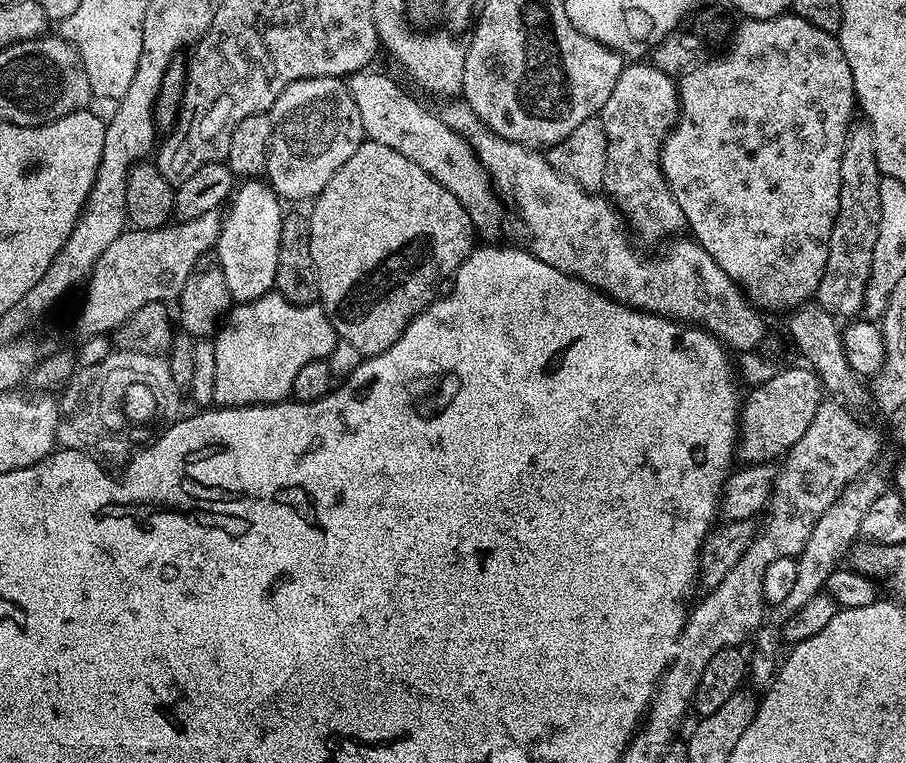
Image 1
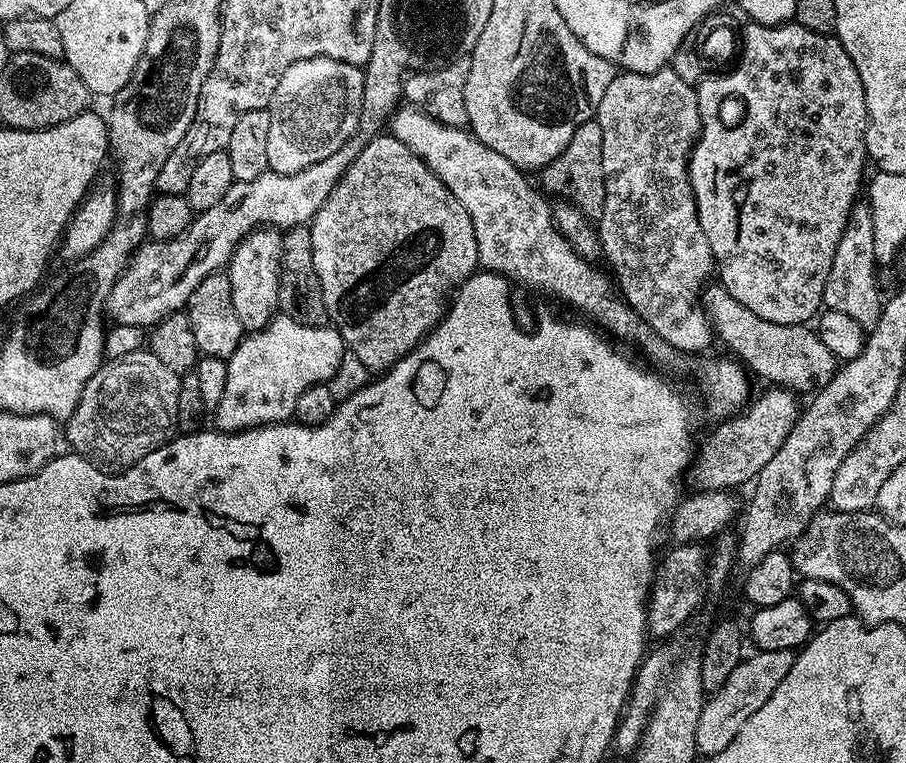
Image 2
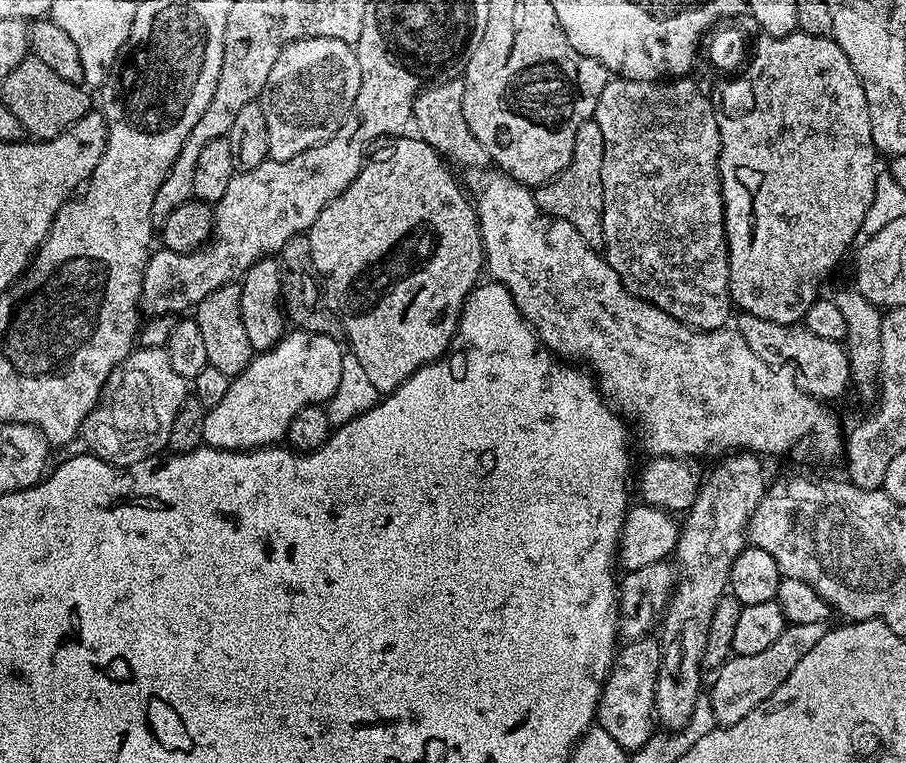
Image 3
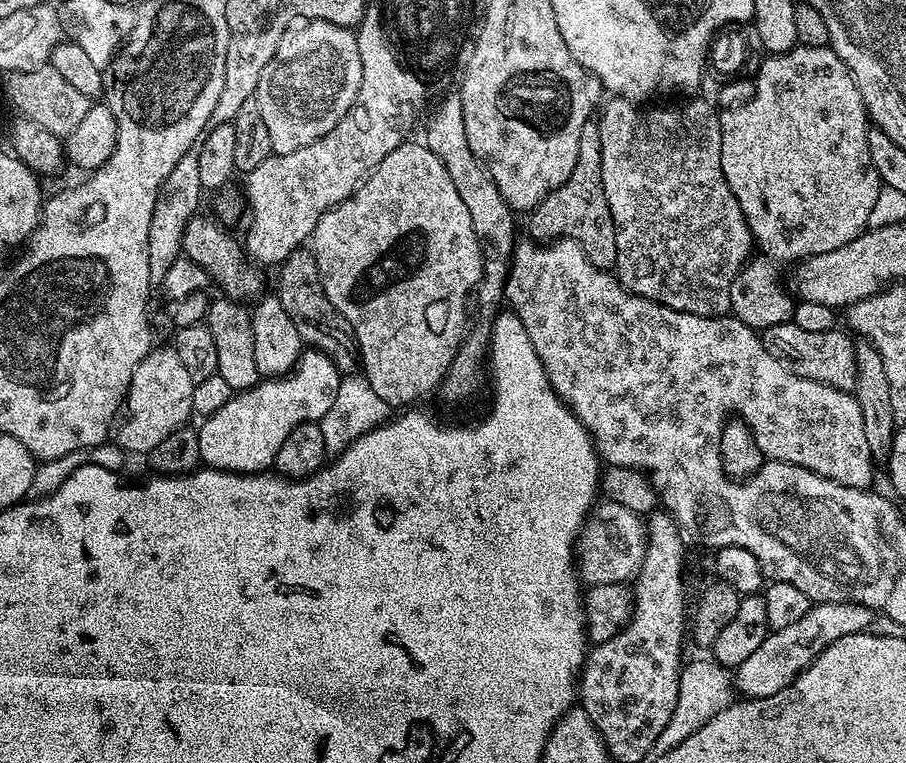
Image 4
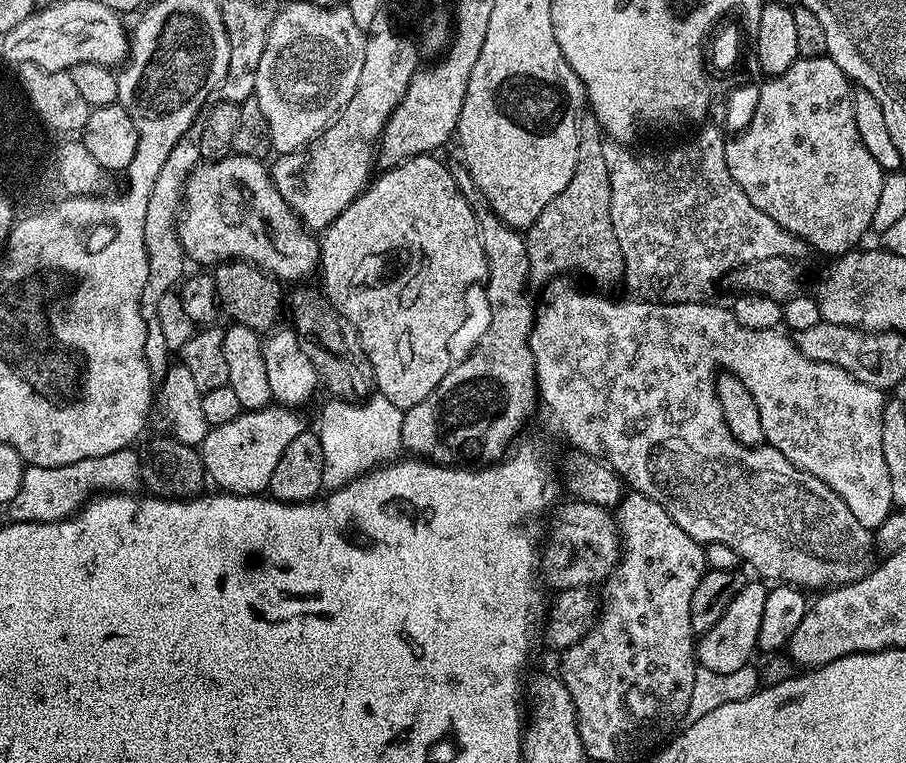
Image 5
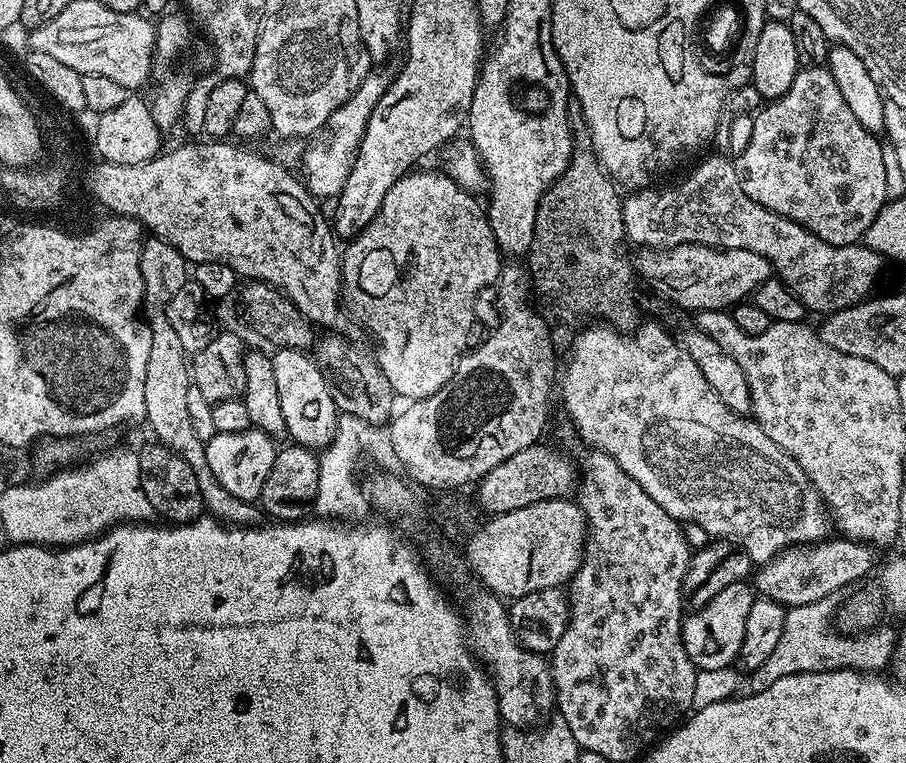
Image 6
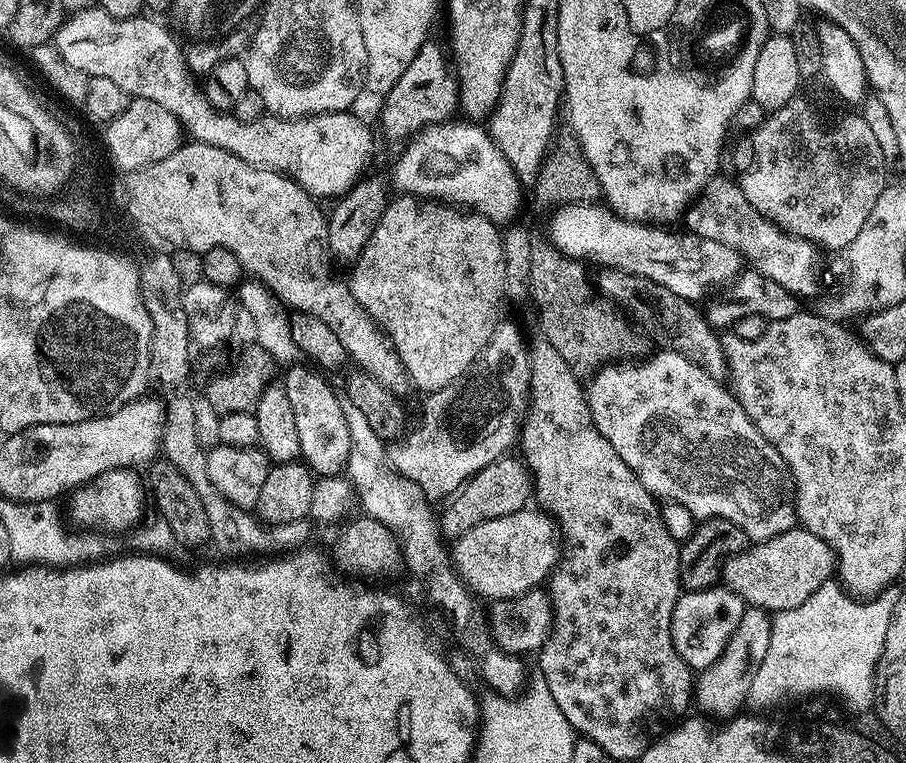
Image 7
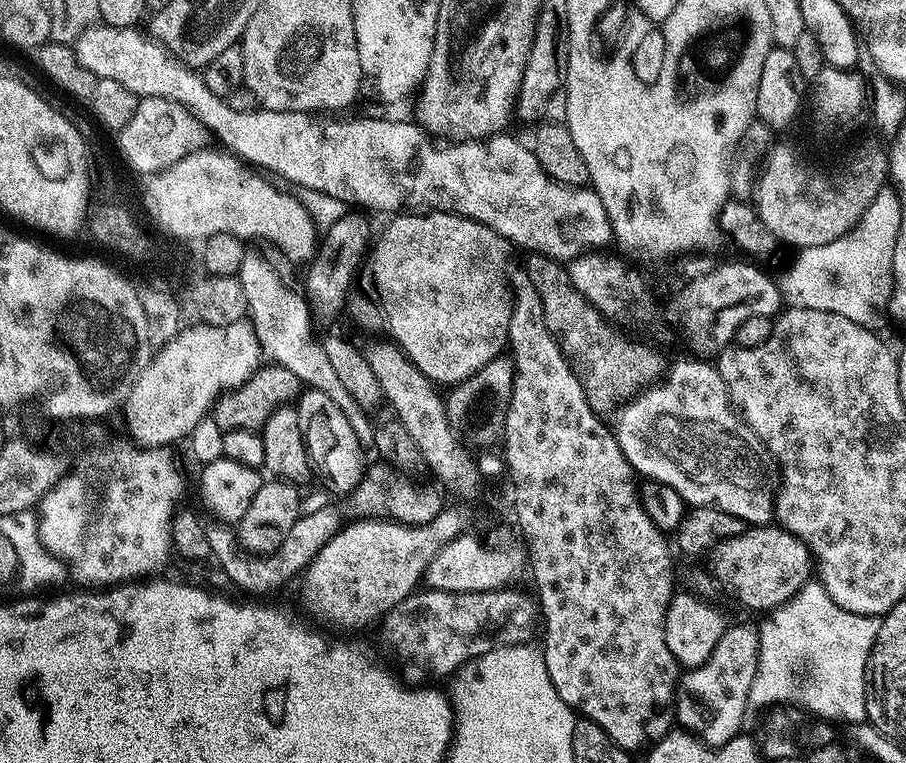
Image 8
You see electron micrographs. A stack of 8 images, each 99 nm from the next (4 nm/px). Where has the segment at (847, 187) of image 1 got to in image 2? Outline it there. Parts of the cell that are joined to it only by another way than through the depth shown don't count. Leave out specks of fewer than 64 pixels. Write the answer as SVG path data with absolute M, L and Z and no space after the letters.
M857 202L846 222L846 230L842 230L842 238L838 238L834 262L830 262L830 274L824 287L824 304L834 310L842 310L842 314L850 314L850 318L854 318L854 322L858 322L858 326L865 330L878 326L884 300L876 285L876 270L878 263L874 254L874 218L867 203Z

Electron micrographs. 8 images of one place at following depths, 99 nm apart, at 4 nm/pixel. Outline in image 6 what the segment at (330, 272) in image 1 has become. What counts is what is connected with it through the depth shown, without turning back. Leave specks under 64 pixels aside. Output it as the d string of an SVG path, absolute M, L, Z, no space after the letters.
M413 170L408 173L408 175L404 176L398 182L394 182L394 186L390 186L390 191L386 193L386 198L382 198L382 210L379 214L372 219L370 222L370 226L366 226L362 231L359 232L358 235L351 237L347 241L348 249L345 247L342 252L342 288L345 293L352 292L352 300L356 303L356 312L355 315L358 317L360 315L360 320L365 324L366 327L369 328L370 331L373 332L374 335L380 339L380 348L384 353L381 356L378 356L378 363L380 369L382 370L382 374L386 374L386 382L390 382L390 386L392 387L392 391L396 393L397 397L403 398L405 396L405 401L411 402L414 400L421 400L422 398L426 398L430 394L434 394L438 390L442 390L442 386L446 386L448 384L448 380L456 373L456 363L460 360L461 356L465 355L466 349L469 347L468 344L468 335L472 332L472 323L475 322L476 316L472 313L472 307L476 304L476 299L480 296L480 291L483 288L491 289L493 285L495 285L496 279L500 277L500 269L502 267L502 253L500 247L496 245L496 239L494 238L494 230L490 230L490 222L488 221L488 214L483 203L480 204L476 201L477 197L473 195L471 192L467 192L465 188L459 188L457 184L454 183L449 177L440 170L437 172L420 172L421 170Z

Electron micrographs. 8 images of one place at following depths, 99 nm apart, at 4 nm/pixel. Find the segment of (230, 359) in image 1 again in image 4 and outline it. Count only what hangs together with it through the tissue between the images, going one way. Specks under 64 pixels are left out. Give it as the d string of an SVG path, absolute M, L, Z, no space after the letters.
M305 350L301 352L295 368L293 368L288 375L261 379L260 383L253 386L253 388L247 388L245 392L235 393L232 400L230 402L226 402L226 406L222 406L222 410L218 410L218 414L203 417L201 424L204 425L199 425L198 428L198 450L200 451L201 461L203 461L207 467L217 468L219 472L238 472L241 474L267 473L276 463L276 455L278 454L278 450L282 450L282 442L286 442L286 438L290 438L290 430L294 430L300 424L318 422L323 418L323 415L326 414L326 410L329 410L330 406L334 403L334 398L337 397L341 379L342 373L340 369L337 368L336 363L334 363L329 356L315 350Z

